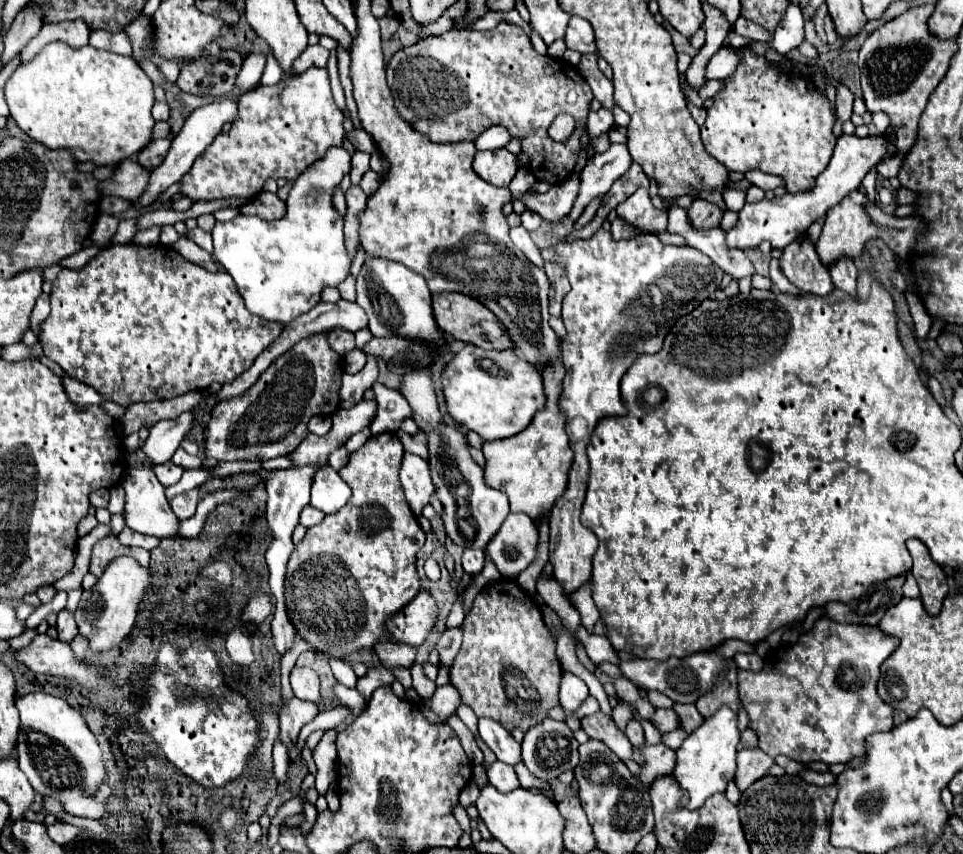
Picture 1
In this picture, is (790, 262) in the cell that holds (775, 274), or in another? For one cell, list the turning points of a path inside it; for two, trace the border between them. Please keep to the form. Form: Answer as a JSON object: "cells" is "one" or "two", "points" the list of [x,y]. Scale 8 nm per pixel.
{"cells":"two","points":[[780,260],[781,271],[795,287],[802,291],[802,294]]}

